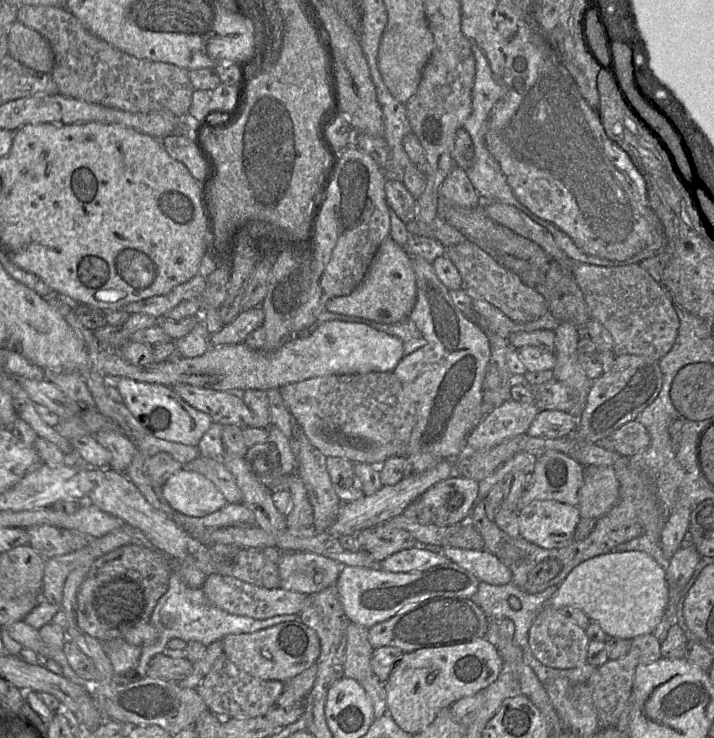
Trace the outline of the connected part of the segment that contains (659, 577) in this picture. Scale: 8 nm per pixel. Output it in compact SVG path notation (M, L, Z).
M641 551L609 552L592 557L577 567L558 586L546 606L562 609L572 606L582 610L591 622L600 625L608 638L632 640L656 631L668 604L668 584L665 569L650 555Z

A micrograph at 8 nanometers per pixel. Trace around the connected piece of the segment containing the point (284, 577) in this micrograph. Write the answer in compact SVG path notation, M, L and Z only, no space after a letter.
M282 552L278 561L279 588L309 596L335 584L341 568L335 560L314 552Z

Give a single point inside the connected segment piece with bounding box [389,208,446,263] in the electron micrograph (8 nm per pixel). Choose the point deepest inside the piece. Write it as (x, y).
(428, 248)

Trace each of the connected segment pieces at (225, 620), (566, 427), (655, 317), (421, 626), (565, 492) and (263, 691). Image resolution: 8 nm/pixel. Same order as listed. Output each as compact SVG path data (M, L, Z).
M174 570L169 578L166 593L158 600L154 607L149 622L157 632L156 640L142 647L142 653L137 665L127 671L115 675L116 686L126 685L147 676L150 660L160 654L167 647L167 643L172 638L179 638L186 643L198 641L205 646L215 641L221 641L229 634L253 633L282 622L296 620L296 617L274 616L268 619L258 620L247 616L230 614L213 605L205 596L202 587L191 588L183 580L179 571Z
M540 410L530 424L527 433L532 437L556 439L570 433L577 423L577 419L569 412Z
M640 261L614 266L574 263L573 276L591 318L602 323L611 334L616 355L634 354L659 361L669 352L680 321L669 294L640 266Z
M439 596L401 609L393 617L368 628L373 649L382 646L399 648L403 653L430 646L461 644L487 637L488 617L471 599Z
M551 450L536 458L532 483L525 488L519 508L536 500L556 500L578 506L583 466L560 451Z
M223 653L196 687L196 691L211 712L223 719L230 719L265 716L284 688L284 682L280 680L262 680L246 673Z

